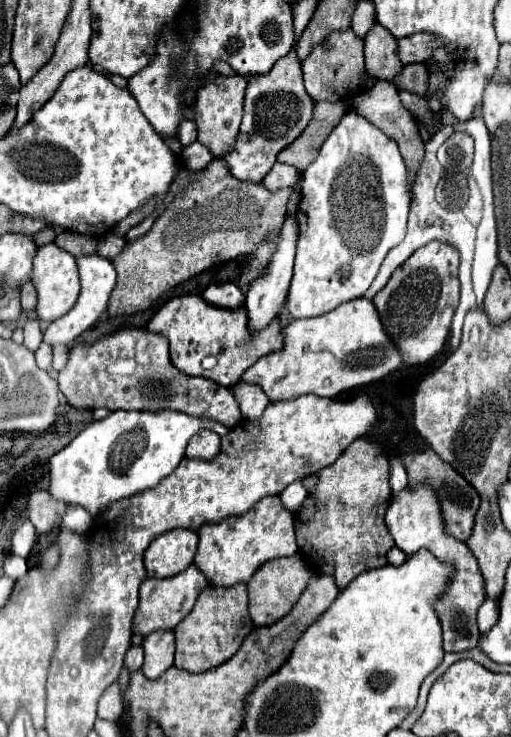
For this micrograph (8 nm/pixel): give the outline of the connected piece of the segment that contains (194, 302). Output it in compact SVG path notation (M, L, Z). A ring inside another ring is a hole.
M178 296L168 300L148 322L148 332L162 334L170 342L170 360L172 364L188 374L188 376L202 376L226 388L234 386L246 368L250 368L260 356L280 350L282 348L282 326L280 320L262 330L260 334L250 334L246 330L246 310L218 310L210 306L204 298L192 296ZM218 356L218 364L212 370L202 368L202 358Z

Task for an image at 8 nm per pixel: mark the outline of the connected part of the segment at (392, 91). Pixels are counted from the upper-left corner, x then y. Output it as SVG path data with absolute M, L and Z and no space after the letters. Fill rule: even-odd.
M378 80L376 86L370 90L370 92L360 92L354 96L352 100L352 108L366 116L370 122L374 122L380 130L384 130L390 138L396 140L396 144L400 146L400 152L402 152L402 158L408 166L408 178L412 180L420 168L420 162L424 158L424 142L422 142L422 136L420 136L420 128L414 120L414 116L404 108L400 96L398 96L398 88L392 84L392 82L386 82L386 80Z

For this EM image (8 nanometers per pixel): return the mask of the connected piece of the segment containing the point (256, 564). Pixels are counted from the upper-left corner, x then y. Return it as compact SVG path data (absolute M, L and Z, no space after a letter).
M278 496L258 500L256 506L242 516L230 516L218 524L202 524L198 538L200 542L194 556L194 566L198 566L198 570L206 574L208 584L216 588L230 588L240 582L248 582L262 564L298 554L294 516L282 506Z

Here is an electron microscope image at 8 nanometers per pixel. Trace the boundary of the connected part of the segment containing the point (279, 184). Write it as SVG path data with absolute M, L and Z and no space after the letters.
M276 162L272 166L272 170L266 174L266 178L262 180L262 184L268 188L268 190L280 190L280 188L286 188L286 186L292 186L296 182L296 168L294 166L288 166L288 164L280 164Z

